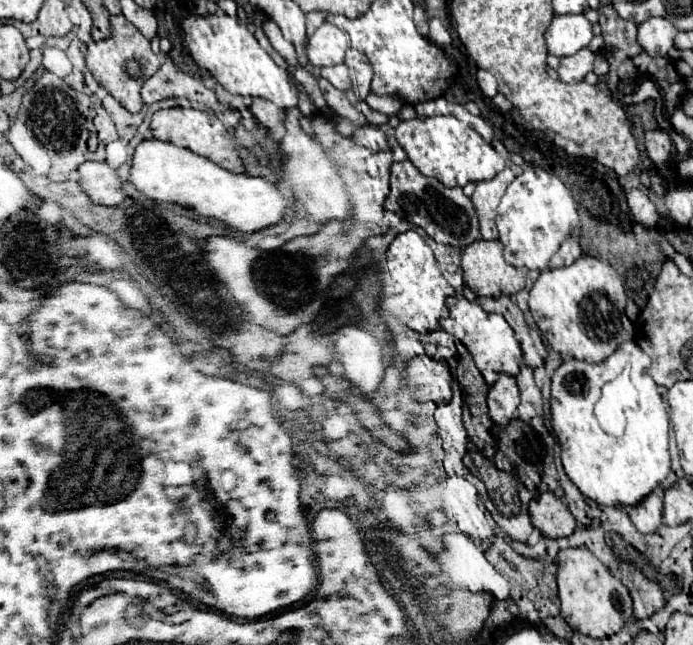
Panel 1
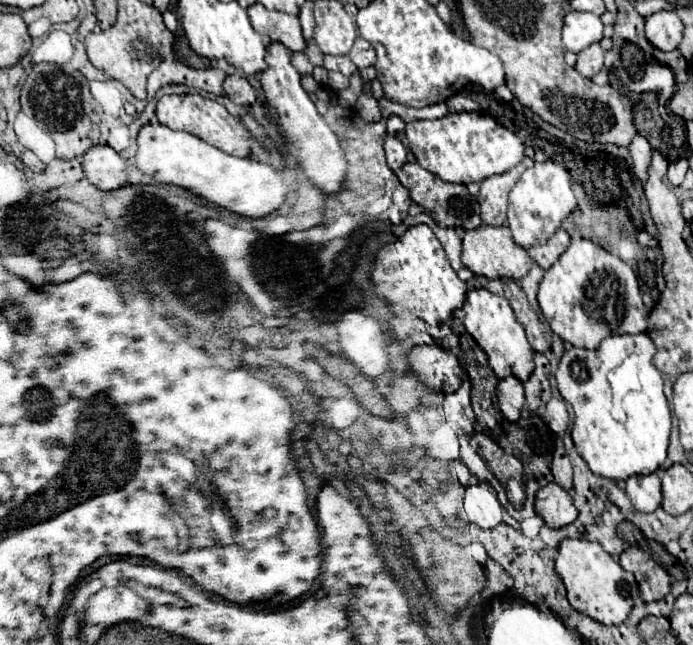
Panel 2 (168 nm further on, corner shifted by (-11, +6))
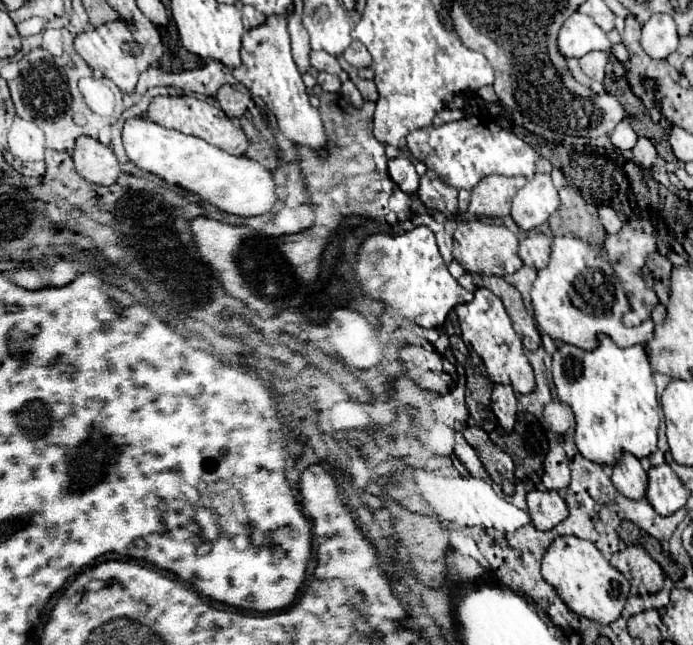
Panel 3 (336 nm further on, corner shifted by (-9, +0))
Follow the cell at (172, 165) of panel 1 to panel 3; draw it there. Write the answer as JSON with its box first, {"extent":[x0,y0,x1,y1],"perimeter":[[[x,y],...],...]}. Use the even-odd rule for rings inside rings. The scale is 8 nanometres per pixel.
{"extent":[122,117,276,217],"perimeter":[[[134,117],[126,119],[122,127],[122,143],[130,161],[140,169],[162,177],[170,185],[180,185],[182,189],[200,195],[200,199],[208,201],[220,211],[256,217],[268,213],[276,203],[276,185],[266,167],[254,159],[248,159],[246,155],[230,155],[200,137],[166,129],[146,117]]]}

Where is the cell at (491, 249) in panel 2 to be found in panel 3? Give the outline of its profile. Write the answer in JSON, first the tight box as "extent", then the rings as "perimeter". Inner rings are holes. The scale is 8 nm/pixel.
{"extent":[454,219,522,275],"perimeter":[[[462,219],[454,231],[454,259],[468,273],[480,275],[512,275],[522,267],[522,259],[518,257],[518,235],[514,235],[506,225],[496,225],[480,219]]]}

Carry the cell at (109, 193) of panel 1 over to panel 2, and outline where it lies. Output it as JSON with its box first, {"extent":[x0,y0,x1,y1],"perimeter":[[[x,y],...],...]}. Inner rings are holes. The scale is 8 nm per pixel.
{"extent":[82,147,128,191],"perimeter":[[[90,147],[82,161],[84,173],[92,185],[102,191],[114,191],[128,185],[126,161],[112,147]]]}

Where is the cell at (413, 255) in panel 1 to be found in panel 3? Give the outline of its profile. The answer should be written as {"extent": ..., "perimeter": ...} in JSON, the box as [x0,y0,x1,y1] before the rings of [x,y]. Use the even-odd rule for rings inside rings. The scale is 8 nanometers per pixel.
{"extent":[356,227,474,329],"perimeter":[[[416,227],[400,235],[376,233],[366,237],[358,249],[356,277],[368,297],[382,301],[386,307],[392,307],[398,315],[424,329],[442,327],[452,307],[468,303],[474,297],[450,275],[438,251],[434,233],[428,227]]]}

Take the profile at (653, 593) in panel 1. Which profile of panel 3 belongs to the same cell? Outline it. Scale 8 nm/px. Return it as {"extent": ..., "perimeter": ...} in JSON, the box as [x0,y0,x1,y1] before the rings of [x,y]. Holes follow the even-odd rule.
{"extent":[610,545,662,593],"perimeter":[[[630,545],[614,553],[610,557],[610,565],[616,567],[638,593],[656,593],[662,589],[662,569],[642,547]]]}

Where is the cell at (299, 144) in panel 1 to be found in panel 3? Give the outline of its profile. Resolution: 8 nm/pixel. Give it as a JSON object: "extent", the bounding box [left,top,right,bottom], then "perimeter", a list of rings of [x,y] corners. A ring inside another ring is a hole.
{"extent":[232,15,326,153],"perimeter":[[[268,15],[262,25],[256,25],[254,29],[248,29],[242,37],[242,65],[232,69],[232,75],[236,81],[240,81],[250,93],[262,97],[262,101],[270,107],[270,111],[278,119],[280,131],[294,143],[306,145],[312,149],[318,149],[322,153],[326,147],[326,133],[324,125],[320,121],[318,109],[314,109],[308,101],[306,87],[302,83],[302,77],[296,69],[296,63],[292,59],[290,51],[290,33],[288,33],[288,15]]]}

